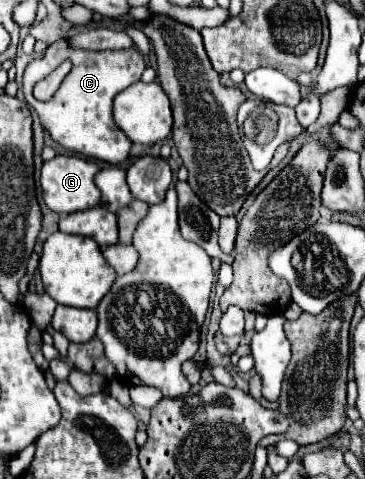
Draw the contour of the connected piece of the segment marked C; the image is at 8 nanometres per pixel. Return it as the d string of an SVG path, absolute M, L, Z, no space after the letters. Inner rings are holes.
M62 41L50 45L44 53L44 57L32 61L24 71L24 95L30 107L36 109L40 115L42 127L50 131L52 139L60 143L62 147L76 151L86 157L94 157L108 163L122 163L130 155L132 141L120 133L120 129L114 123L112 117L112 101L114 97L124 91L128 85L140 81L142 71L146 69L146 63L138 49L126 49L126 51L82 51L72 49L68 51L68 59L72 63L72 69L60 89L54 93L54 97L46 103L38 101L32 95L34 85L50 75L54 71L54 61L62 61Z

